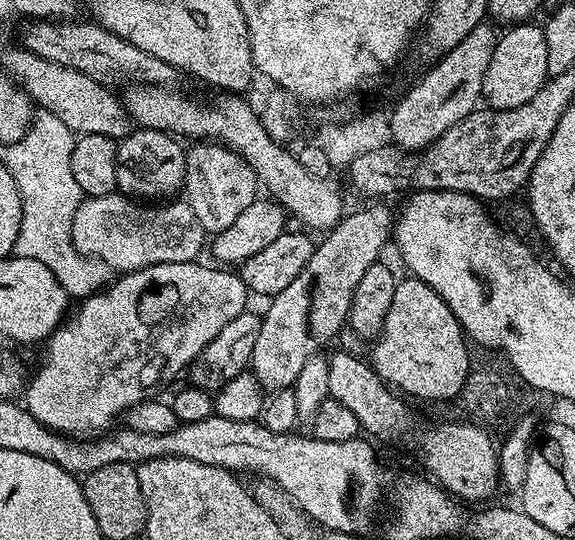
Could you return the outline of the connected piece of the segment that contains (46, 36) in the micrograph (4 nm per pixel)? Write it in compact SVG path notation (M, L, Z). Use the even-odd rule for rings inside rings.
M92 20L77 21L26 21L25 31L19 38L20 45L47 60L55 60L55 64L63 64L63 68L75 68L75 72L83 72L83 76L91 76L91 80L110 88L124 87L126 84L167 86L176 83L176 78L179 78L175 67L143 52L143 48L135 48L135 44L115 36Z

